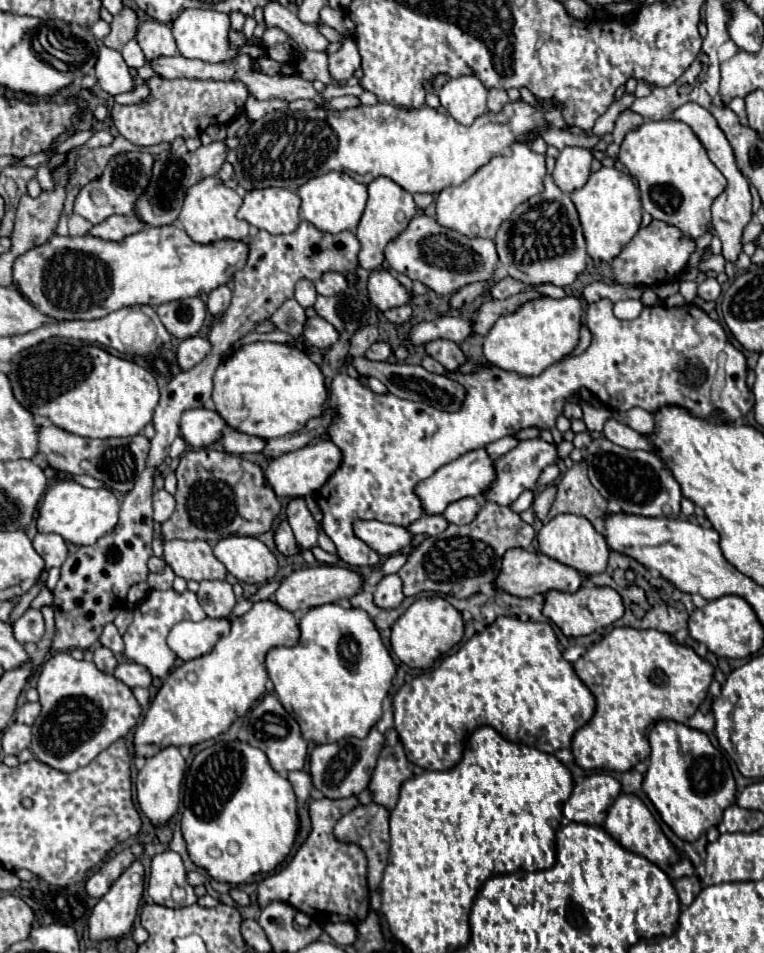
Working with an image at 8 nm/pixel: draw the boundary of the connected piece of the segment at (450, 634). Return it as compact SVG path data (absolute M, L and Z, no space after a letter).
M421 597L417 599L391 627L391 649L411 669L429 669L433 663L457 645L463 637L461 613L447 603L443 597Z

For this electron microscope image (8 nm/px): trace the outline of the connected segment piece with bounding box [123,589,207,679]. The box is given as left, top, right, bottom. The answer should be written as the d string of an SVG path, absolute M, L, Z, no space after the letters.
M167 589L167 591L151 591L133 611L133 623L129 625L127 633L123 635L125 641L125 657L137 665L147 667L153 677L165 679L171 671L171 667L177 663L177 655L169 649L167 645L167 635L171 631L173 625L177 625L179 621L201 621L205 619L205 611L197 601L197 595L191 591L185 593L177 593L175 589Z

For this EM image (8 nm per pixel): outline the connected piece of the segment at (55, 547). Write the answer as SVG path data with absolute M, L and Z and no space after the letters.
M37 533L33 539L33 549L43 557L47 571L51 567L61 567L69 555L65 539L55 533L47 533L47 535Z

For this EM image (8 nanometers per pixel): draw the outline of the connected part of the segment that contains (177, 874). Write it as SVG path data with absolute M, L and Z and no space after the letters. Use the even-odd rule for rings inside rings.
M163 851L153 857L147 893L157 905L165 905L165 907L187 907L197 903L197 895L193 893L193 887L187 883L187 873L179 853ZM173 887L181 887L187 891L187 897L183 903L175 903L171 899Z

